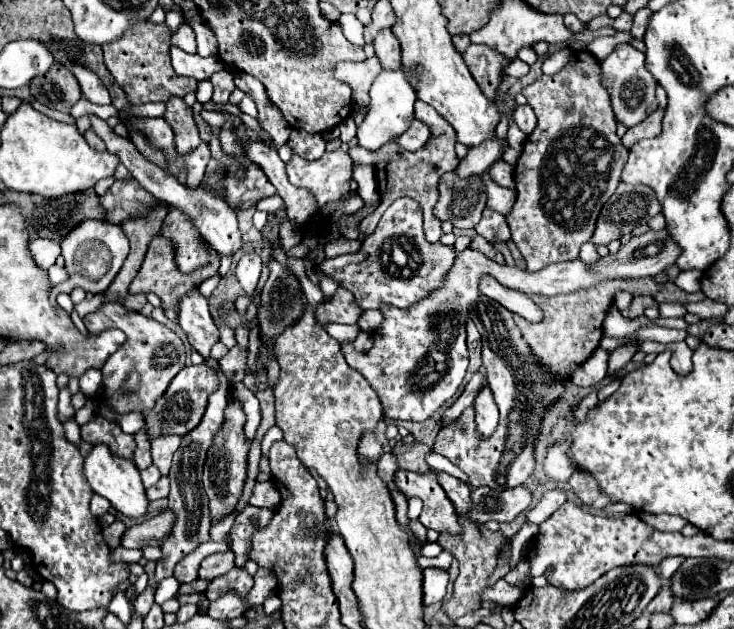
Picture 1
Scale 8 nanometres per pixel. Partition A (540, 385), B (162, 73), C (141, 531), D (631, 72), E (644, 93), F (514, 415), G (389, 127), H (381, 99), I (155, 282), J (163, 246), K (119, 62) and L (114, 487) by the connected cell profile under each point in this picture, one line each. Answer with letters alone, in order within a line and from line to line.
A F
B K
C
D E
G H
I J
L

